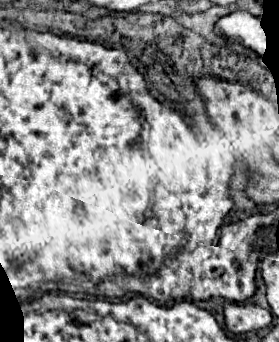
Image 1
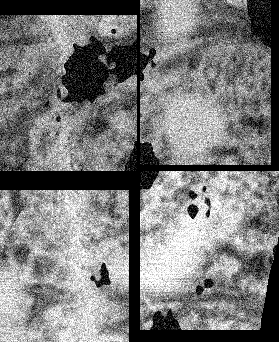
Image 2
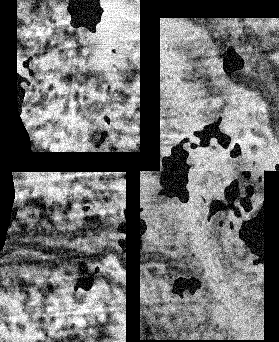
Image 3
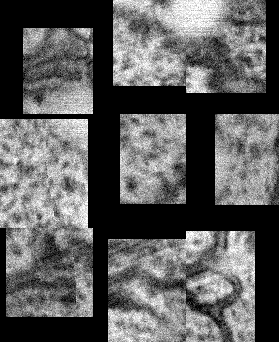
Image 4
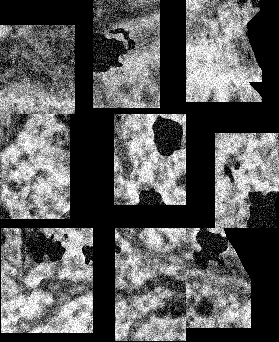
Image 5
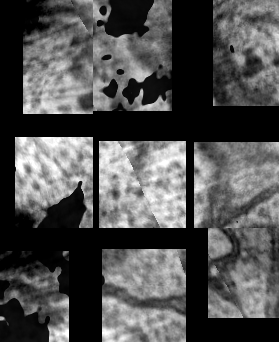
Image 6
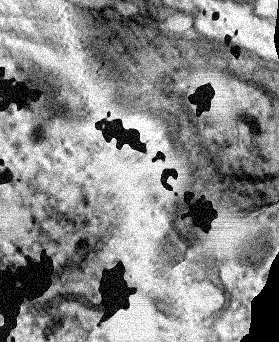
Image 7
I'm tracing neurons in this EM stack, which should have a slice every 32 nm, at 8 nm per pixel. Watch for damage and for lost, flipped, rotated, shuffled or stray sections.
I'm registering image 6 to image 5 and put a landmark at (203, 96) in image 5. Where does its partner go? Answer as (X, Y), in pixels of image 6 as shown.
(30, 89)

